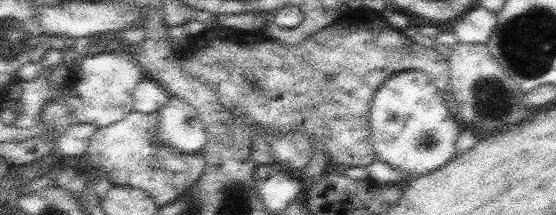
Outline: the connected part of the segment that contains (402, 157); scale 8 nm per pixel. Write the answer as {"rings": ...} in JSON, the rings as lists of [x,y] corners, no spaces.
{"rings":[[[411,69],[397,72],[379,86],[371,102],[371,140],[377,159],[405,172],[411,182],[427,172],[446,166],[456,156],[457,142],[463,131],[456,115],[451,113],[448,96],[425,72]]]}

